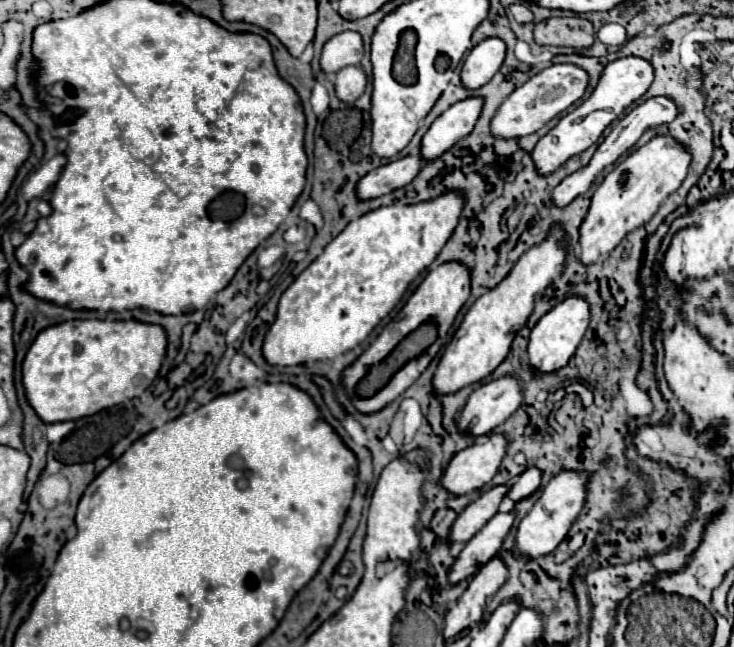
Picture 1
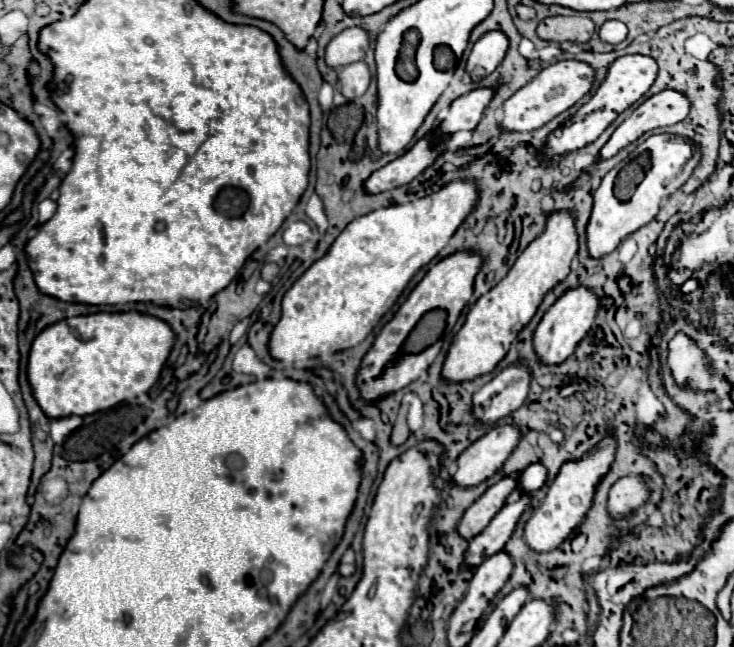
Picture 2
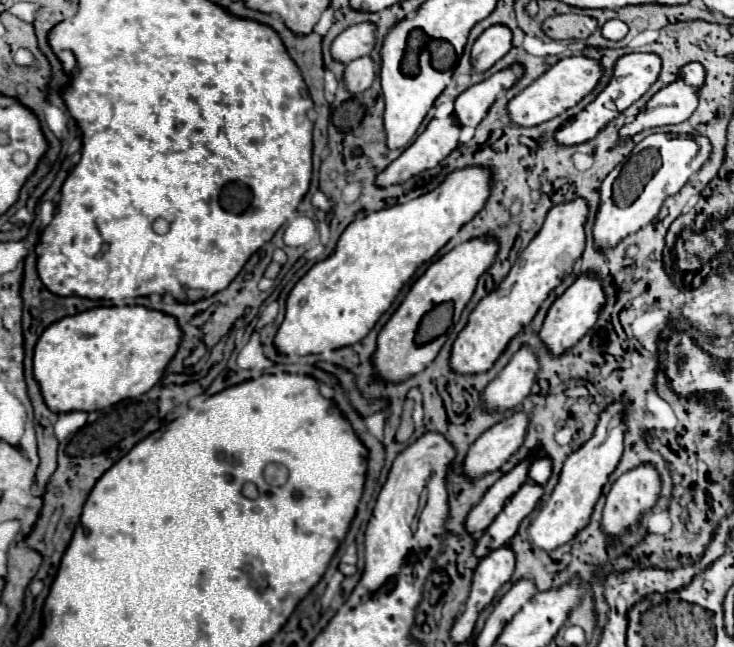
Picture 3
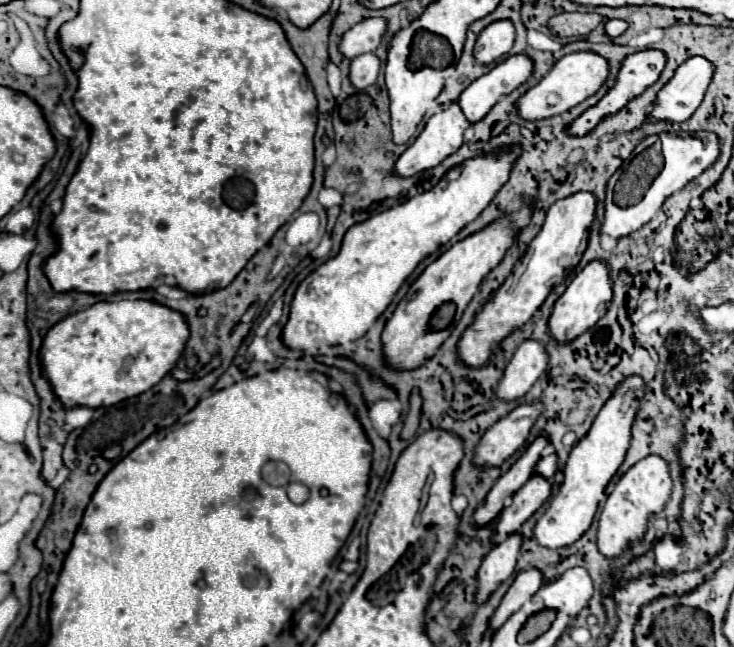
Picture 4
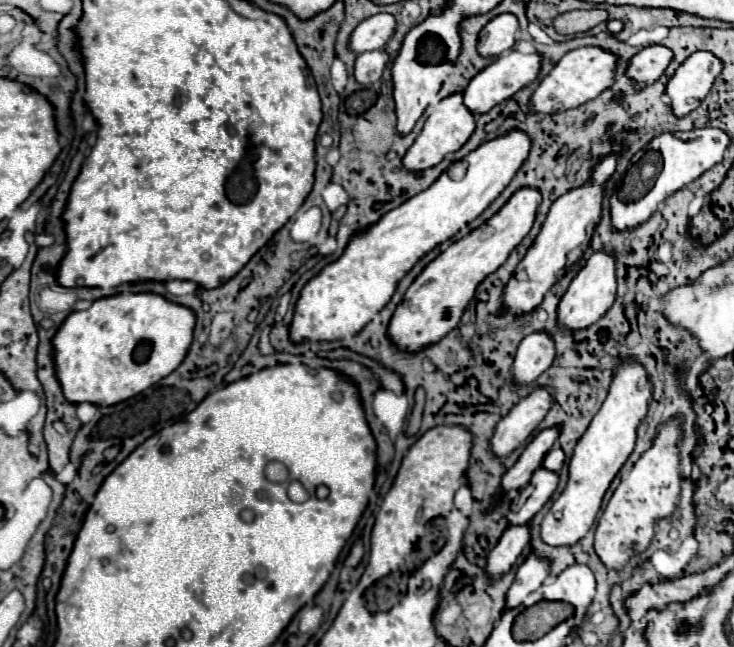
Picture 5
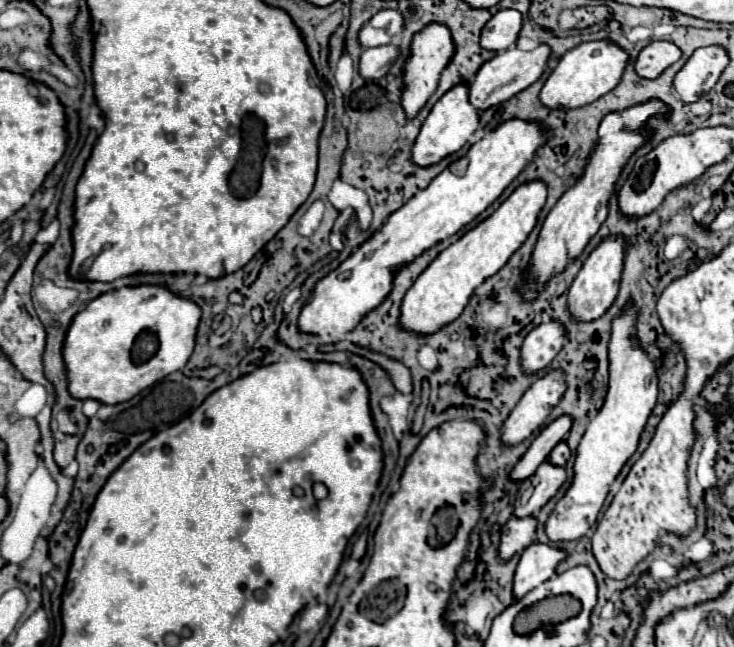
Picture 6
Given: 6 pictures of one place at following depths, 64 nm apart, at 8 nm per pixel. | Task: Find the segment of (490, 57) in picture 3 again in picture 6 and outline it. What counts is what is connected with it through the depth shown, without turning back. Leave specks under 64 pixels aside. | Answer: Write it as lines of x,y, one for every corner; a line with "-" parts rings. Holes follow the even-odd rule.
504,8
498,10
488,24
484,26
480,44
482,48
488,50
506,50
508,46
512,46
520,34
522,28
522,14
514,8

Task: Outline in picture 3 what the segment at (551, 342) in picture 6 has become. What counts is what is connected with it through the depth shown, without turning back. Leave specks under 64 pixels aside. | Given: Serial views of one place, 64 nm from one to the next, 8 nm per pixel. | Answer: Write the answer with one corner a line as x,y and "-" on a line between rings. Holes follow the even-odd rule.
522,346
506,368
486,386
482,400
490,410
508,410
518,406
528,394
540,370
538,356
530,346

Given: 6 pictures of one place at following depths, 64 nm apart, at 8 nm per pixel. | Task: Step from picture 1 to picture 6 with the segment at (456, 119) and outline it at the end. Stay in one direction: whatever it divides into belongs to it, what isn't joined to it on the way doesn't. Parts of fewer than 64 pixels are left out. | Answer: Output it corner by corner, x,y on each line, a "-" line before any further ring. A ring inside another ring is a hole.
516,44
498,52
494,58
490,58
488,62
484,62
474,78
474,82
470,84
470,100
472,104
478,108
478,110
486,110
490,106
496,106
496,104
502,104
506,100
510,100
514,94
522,92
524,88
528,88
530,84
534,84
544,68
546,68
546,62
550,58
550,46
548,44
538,44
534,50
530,52
524,52
520,50

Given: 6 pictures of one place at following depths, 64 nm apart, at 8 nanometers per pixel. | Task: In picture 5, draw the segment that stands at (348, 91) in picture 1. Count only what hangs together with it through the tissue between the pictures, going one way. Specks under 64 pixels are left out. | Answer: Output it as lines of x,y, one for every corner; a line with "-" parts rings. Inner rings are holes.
370,50
370,52
362,52
356,58
354,64
354,76
362,86
370,86
374,82
378,82
382,78
382,72
388,64
388,52
386,50

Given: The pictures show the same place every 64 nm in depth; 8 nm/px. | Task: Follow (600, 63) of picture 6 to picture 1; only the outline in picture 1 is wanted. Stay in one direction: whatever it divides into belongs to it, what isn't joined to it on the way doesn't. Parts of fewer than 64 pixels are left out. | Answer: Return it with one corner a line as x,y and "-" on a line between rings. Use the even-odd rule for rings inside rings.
554,64
550,68
544,68
502,102
498,114
490,124
492,134
498,138
520,138
540,130
546,122
550,122
554,116
582,98
588,88
588,80
588,72
576,64

